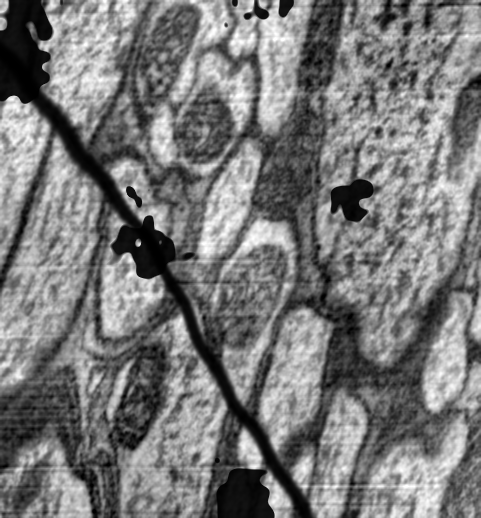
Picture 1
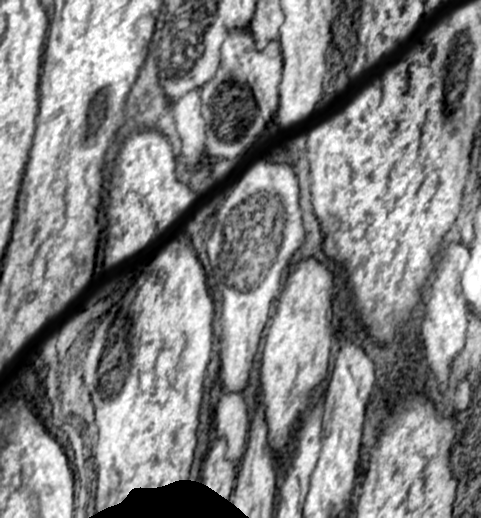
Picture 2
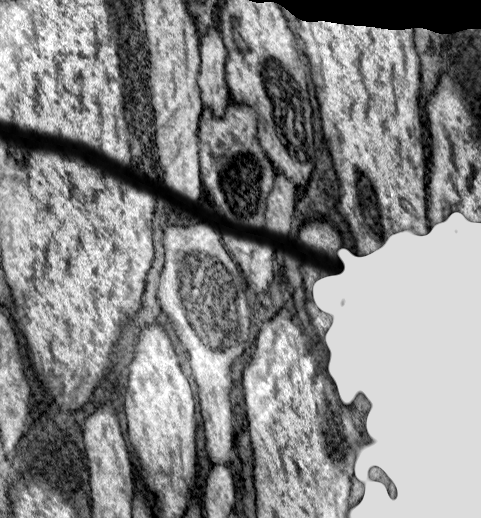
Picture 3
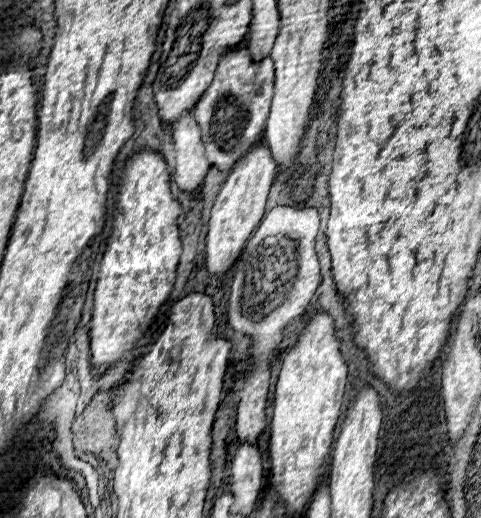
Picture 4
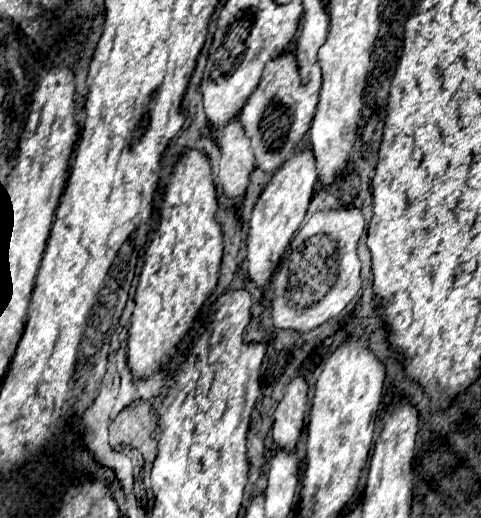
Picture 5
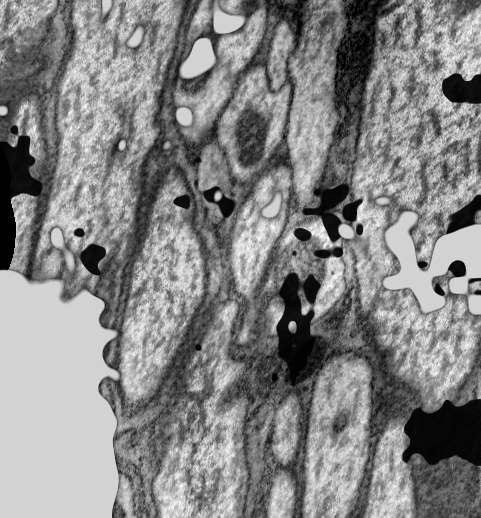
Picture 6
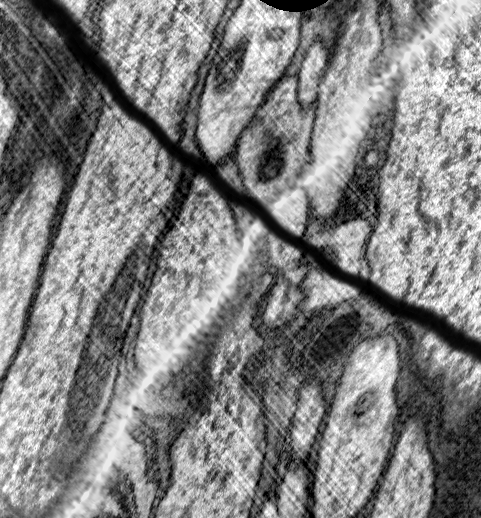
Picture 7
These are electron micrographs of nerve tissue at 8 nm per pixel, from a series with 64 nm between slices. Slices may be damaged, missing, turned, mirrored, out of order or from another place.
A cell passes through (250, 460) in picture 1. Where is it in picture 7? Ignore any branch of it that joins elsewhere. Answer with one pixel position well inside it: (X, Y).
(292, 493)

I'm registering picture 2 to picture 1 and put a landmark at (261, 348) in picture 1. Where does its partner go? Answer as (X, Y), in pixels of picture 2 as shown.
(265, 299)

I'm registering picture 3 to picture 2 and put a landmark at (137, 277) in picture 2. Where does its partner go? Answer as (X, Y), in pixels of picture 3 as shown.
(317, 353)

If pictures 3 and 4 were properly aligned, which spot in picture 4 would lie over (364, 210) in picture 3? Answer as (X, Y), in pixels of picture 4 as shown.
(99, 136)

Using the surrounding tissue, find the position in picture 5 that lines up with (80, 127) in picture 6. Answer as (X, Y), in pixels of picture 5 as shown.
(109, 104)

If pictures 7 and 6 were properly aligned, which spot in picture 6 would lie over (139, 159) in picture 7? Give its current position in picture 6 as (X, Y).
(104, 183)

